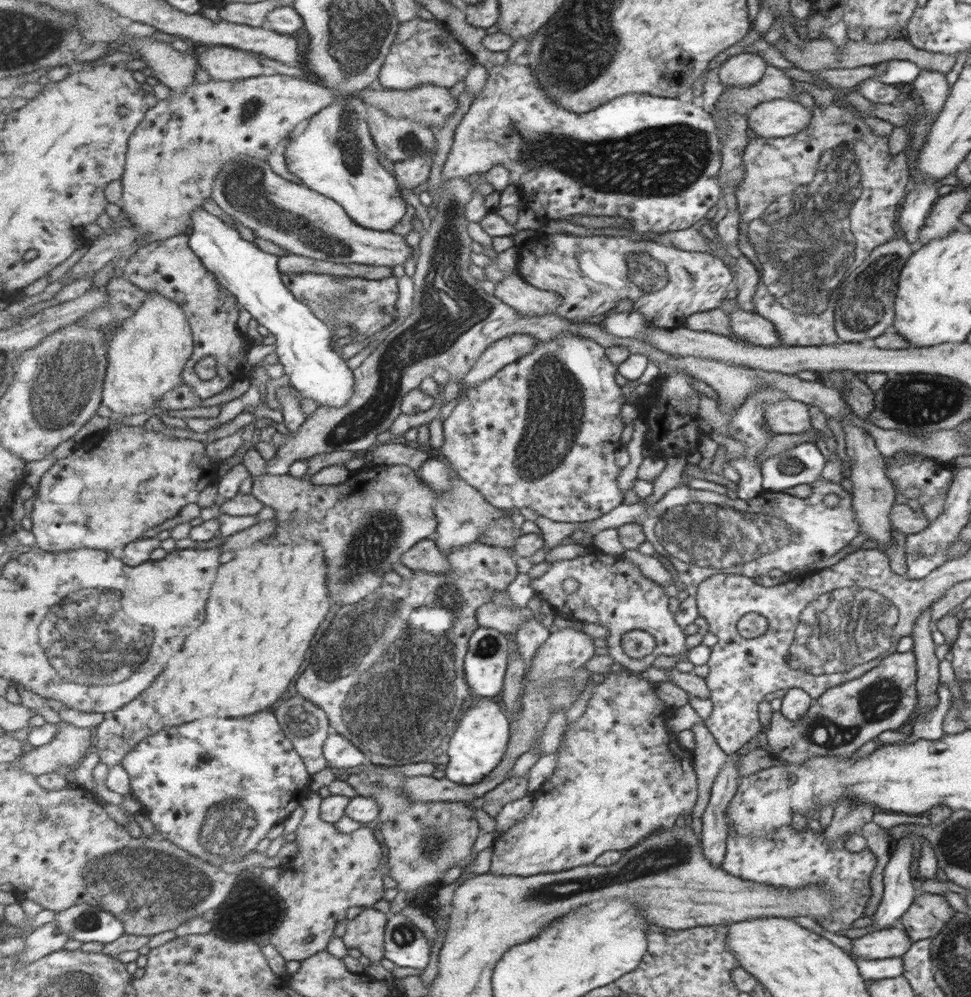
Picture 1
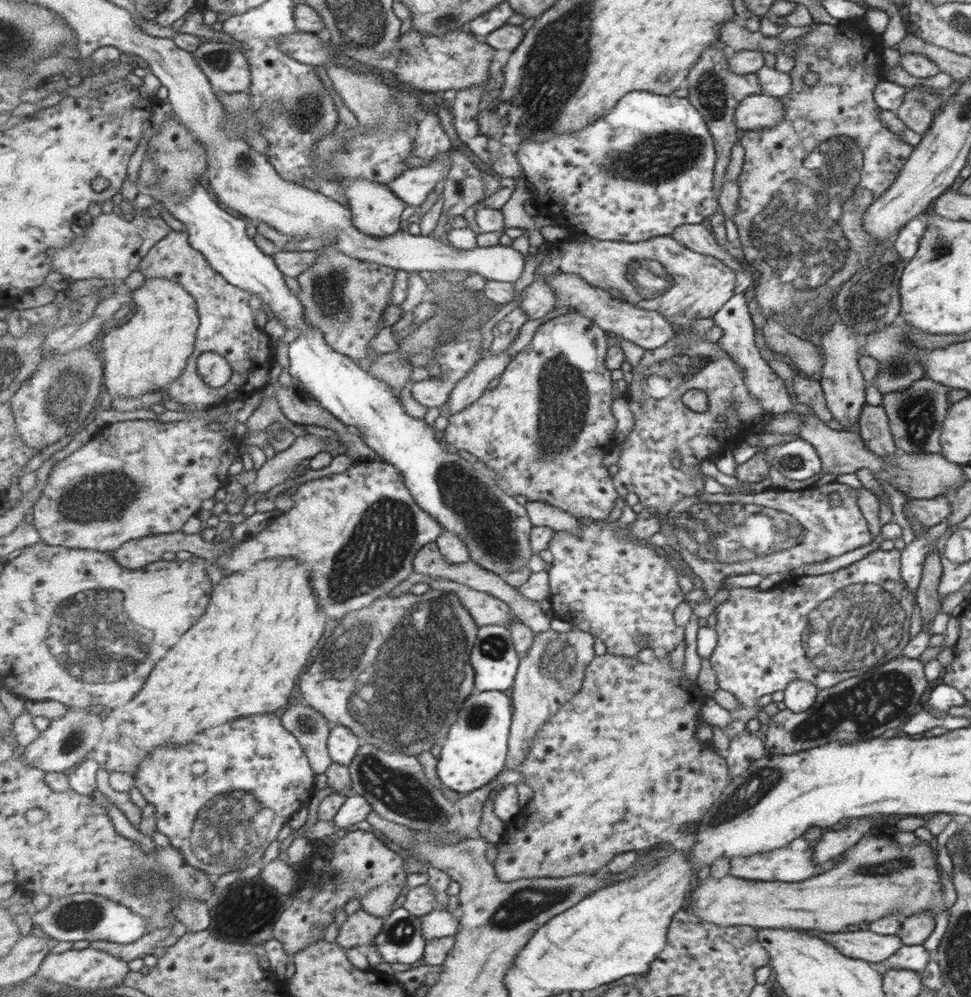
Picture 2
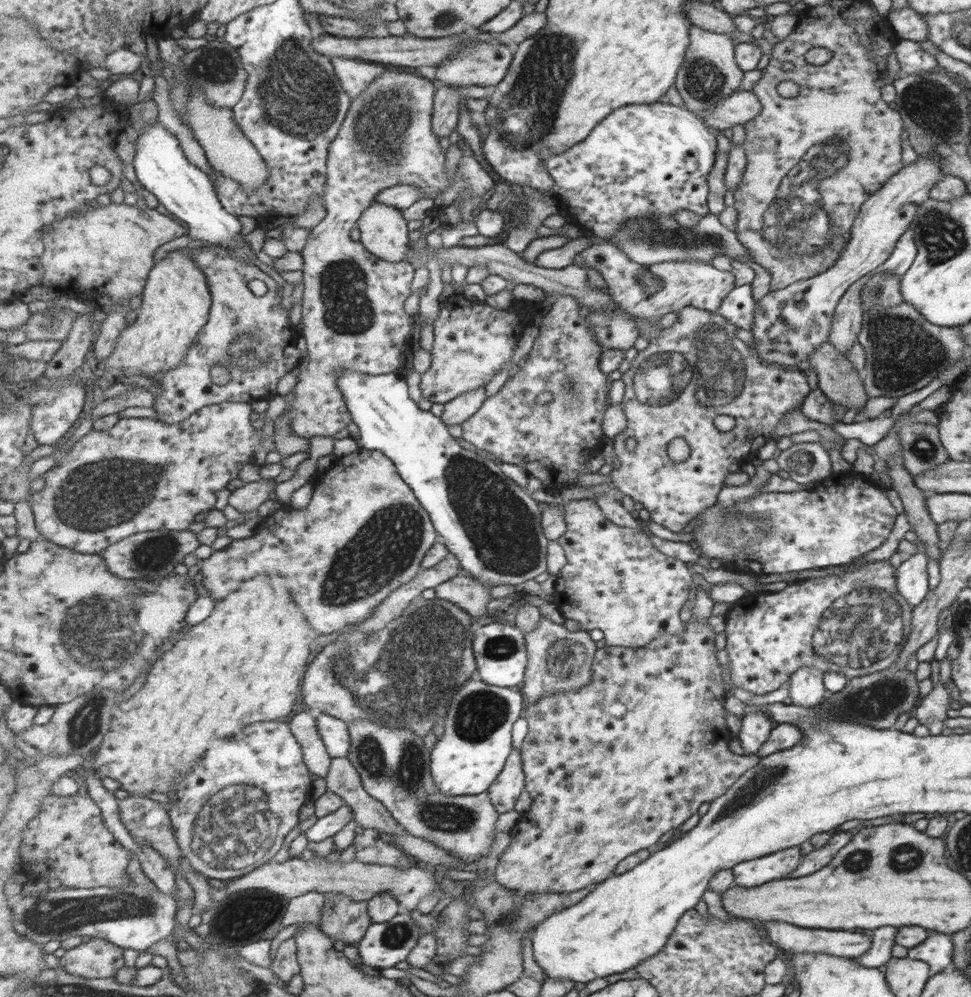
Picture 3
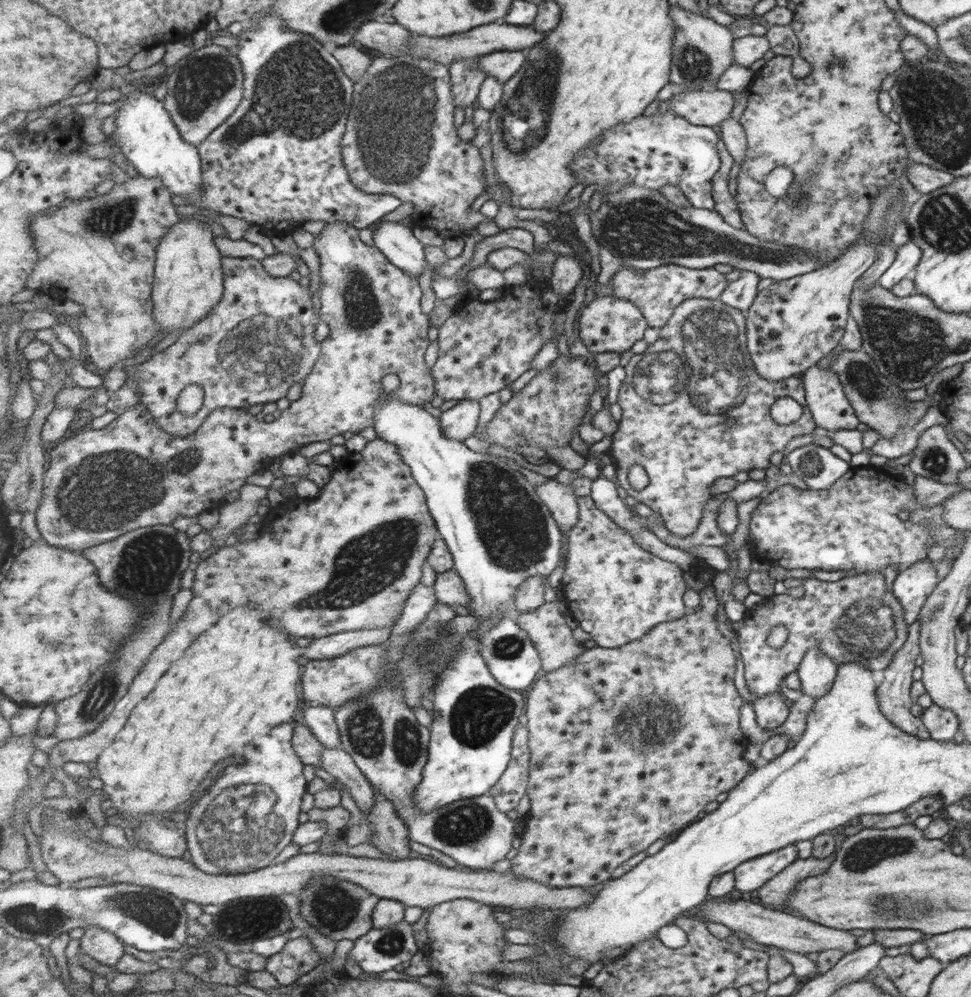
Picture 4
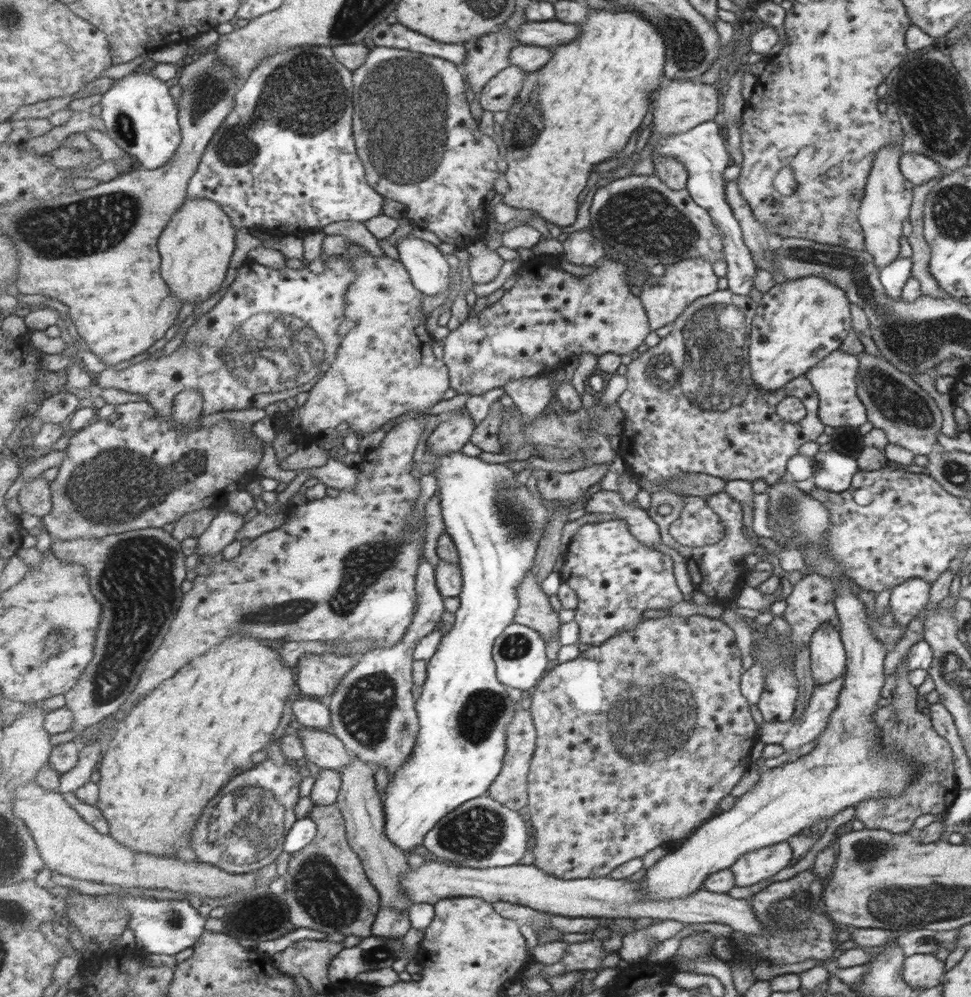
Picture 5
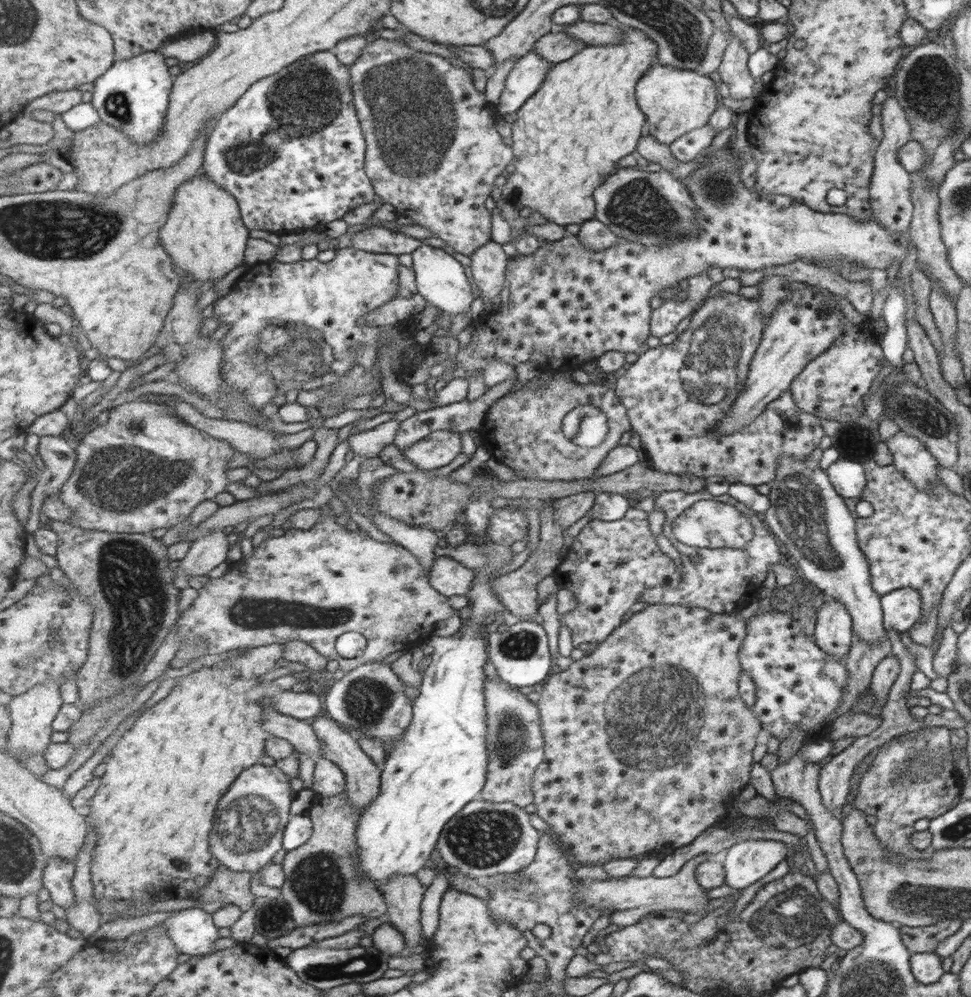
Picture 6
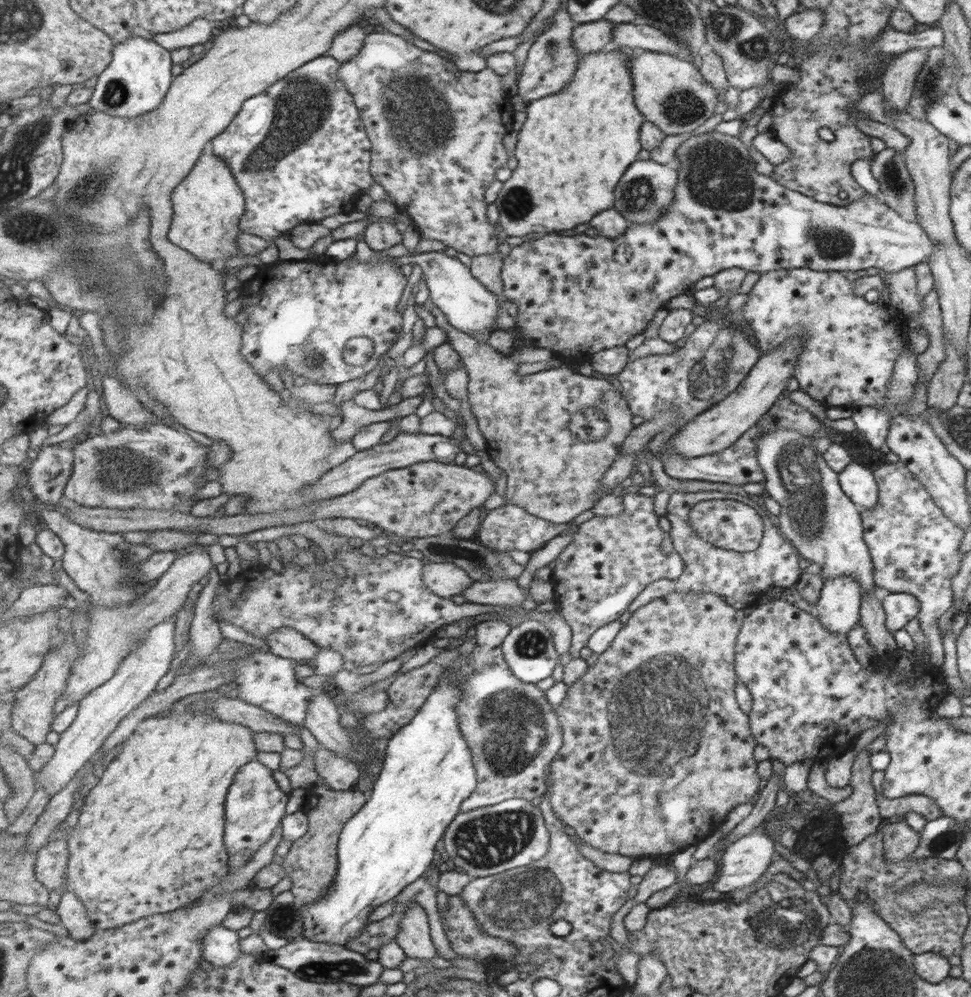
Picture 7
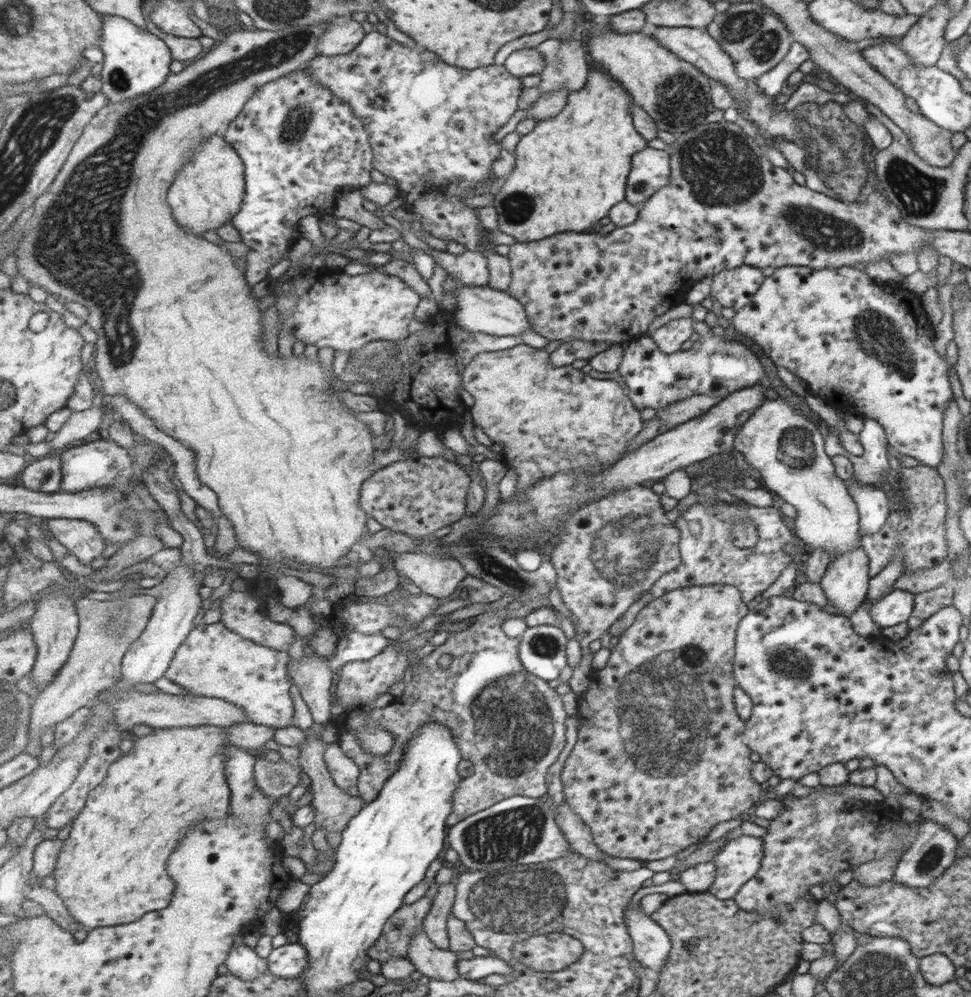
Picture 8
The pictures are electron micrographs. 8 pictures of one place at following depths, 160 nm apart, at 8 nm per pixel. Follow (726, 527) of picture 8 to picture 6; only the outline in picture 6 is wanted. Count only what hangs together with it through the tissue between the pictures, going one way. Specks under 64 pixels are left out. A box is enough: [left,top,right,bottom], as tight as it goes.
[639,490,790,613]

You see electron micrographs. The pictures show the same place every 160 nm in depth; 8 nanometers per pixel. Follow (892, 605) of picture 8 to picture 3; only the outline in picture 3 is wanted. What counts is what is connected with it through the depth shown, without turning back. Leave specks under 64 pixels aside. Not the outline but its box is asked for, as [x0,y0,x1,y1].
[896,552,929,606]

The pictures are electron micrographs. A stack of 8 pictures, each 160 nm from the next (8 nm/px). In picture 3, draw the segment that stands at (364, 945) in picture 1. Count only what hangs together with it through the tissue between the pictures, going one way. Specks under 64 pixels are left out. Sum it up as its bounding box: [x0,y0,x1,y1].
[320,893,373,945]

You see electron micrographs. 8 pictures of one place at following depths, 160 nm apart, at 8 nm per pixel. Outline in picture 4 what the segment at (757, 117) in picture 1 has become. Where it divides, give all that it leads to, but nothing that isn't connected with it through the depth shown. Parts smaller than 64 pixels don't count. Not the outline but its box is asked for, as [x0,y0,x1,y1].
[667,88,734,127]

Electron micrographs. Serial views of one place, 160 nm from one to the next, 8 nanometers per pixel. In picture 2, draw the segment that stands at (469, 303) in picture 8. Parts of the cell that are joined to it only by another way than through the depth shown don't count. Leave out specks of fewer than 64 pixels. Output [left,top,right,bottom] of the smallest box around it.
[344,179,407,239]

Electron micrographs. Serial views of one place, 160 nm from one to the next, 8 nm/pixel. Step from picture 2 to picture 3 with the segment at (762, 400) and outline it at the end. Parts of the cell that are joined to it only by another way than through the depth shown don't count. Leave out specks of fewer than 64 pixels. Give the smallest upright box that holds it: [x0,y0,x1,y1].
[715,283,893,445]

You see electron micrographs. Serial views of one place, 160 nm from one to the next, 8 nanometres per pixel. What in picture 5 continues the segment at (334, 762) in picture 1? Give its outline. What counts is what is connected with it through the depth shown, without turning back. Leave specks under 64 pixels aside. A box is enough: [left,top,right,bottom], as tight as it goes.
[292,696,332,731]

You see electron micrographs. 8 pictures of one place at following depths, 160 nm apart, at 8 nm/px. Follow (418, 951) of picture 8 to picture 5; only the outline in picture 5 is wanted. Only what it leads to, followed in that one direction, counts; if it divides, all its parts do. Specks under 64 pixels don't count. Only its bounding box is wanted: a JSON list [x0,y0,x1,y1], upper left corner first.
[336,756,415,914]

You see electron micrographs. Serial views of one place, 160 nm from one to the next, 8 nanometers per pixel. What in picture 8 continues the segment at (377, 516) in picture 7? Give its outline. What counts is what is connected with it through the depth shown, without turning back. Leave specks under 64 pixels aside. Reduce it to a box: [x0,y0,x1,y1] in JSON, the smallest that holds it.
[360,456,471,538]

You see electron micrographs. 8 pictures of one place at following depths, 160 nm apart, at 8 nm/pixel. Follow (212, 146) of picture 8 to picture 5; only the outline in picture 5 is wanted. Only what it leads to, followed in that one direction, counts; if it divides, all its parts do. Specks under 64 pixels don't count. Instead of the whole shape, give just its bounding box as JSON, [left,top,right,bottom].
[159,197,235,305]

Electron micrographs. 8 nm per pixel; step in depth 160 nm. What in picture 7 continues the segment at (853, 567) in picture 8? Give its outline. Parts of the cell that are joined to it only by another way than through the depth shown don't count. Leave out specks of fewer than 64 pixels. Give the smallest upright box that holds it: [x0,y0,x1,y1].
[815,576,861,635]

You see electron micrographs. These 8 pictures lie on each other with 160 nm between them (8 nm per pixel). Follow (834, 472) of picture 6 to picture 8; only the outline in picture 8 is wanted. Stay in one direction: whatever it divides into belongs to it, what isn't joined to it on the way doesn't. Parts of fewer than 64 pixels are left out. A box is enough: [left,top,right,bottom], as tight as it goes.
[845,476,889,534]

